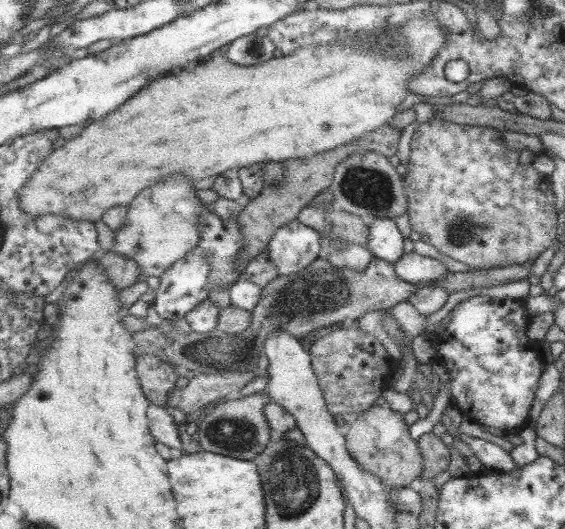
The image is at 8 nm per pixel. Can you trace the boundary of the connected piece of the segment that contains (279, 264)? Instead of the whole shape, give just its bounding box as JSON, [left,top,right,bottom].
[268,219,320,276]

